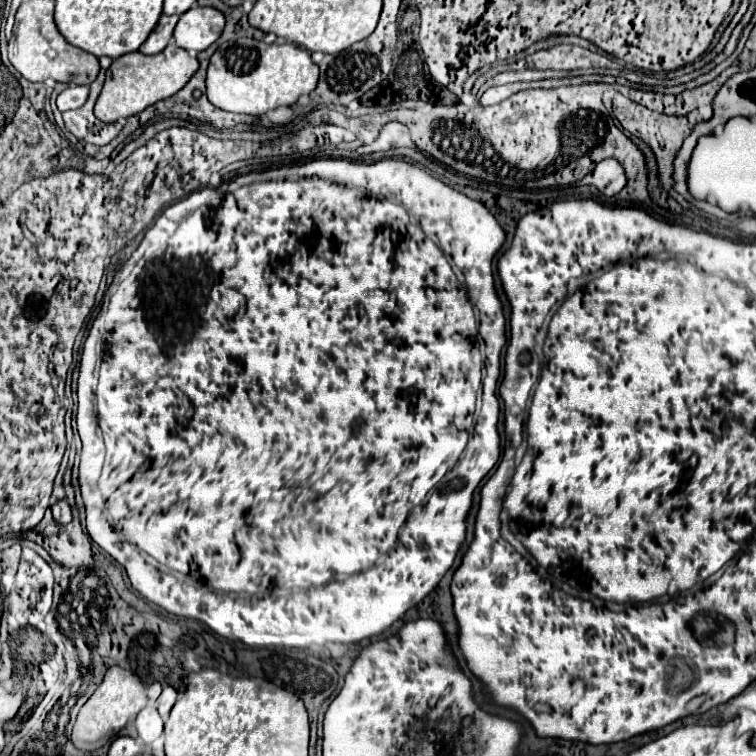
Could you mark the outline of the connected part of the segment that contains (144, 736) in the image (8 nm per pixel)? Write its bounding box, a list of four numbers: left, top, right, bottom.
[134,705,164,743]

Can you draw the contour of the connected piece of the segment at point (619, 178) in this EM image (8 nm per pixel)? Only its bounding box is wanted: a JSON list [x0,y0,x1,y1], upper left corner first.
[580,159,626,197]

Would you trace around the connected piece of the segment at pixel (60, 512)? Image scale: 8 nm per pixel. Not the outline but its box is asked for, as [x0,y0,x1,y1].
[52,499,72,523]

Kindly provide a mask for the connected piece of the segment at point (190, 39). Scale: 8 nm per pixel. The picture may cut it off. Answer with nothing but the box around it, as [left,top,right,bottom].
[174,5,224,55]

